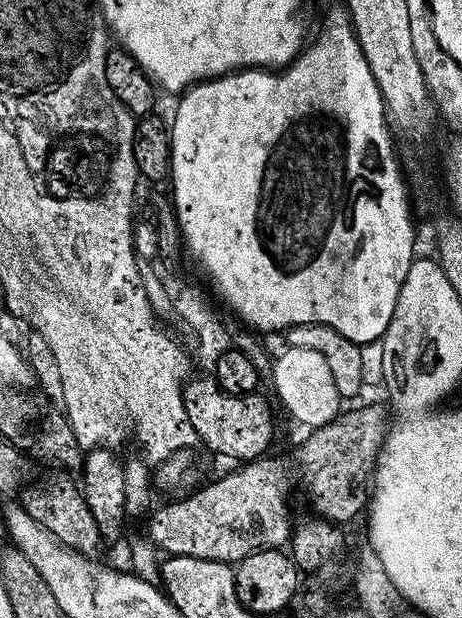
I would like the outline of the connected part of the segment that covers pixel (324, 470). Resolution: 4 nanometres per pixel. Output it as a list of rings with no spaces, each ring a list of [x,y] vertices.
[[[359,406],[356,410],[344,409],[332,422],[324,426],[314,427],[311,434],[295,450],[295,462],[303,466],[303,486],[307,489],[307,498],[316,515],[328,522],[344,524],[364,513],[369,502],[369,483],[373,477],[375,463],[379,460],[379,449],[383,443],[383,435],[389,425],[389,410],[383,406]]]

